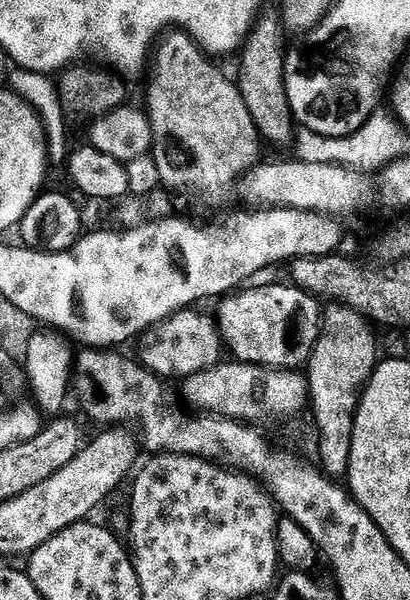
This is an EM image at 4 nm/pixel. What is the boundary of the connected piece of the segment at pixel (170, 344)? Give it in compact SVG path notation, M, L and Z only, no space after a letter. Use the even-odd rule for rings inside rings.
M182 309L154 324L138 338L137 345L140 363L163 379L186 379L197 372L216 367L222 360L222 353L225 353L217 321L210 314L207 316L197 312L197 309Z

